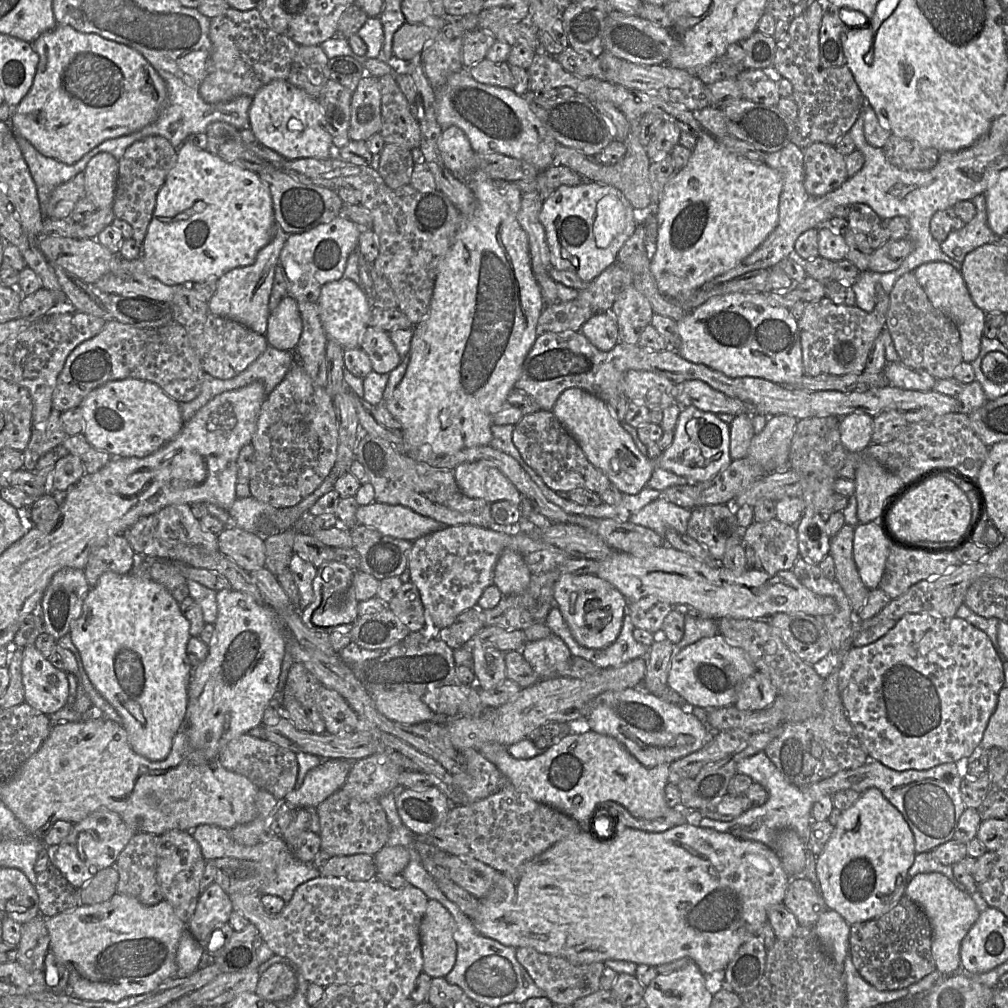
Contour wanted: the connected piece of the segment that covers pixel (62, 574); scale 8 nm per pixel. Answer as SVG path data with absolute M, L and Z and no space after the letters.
M63 568L56 572L46 587L41 600L44 631L56 640L68 634L71 624L81 615L83 602L89 589L84 570Z

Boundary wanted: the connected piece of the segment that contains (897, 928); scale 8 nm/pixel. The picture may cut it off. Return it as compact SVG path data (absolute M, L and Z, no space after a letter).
M904 894L884 915L850 926L849 953L854 967L866 982L879 991L893 991L908 988L936 970L931 942L932 927L928 917L920 906Z

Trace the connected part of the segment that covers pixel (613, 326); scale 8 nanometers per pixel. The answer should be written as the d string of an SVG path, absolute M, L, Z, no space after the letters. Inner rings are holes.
M613 310L592 316L580 331L601 351L610 351L619 342L617 318Z

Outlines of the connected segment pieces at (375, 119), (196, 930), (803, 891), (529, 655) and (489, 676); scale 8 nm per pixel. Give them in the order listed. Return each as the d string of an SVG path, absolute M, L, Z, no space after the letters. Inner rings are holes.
M365 74L352 93L349 139L365 142L381 129L379 79Z
M214 881L198 898L195 911L187 922L187 929L200 942L219 926L228 923L232 913L229 895Z
M803 877L791 879L783 901L796 917L799 926L814 926L829 908L813 883Z
M553 633L541 640L527 642L521 654L541 680L558 677L558 672L564 669L564 664L572 657L565 642Z
M471 640L468 648L473 657L473 687L491 690L507 679L504 652L478 640Z

